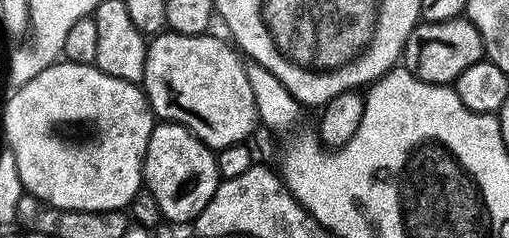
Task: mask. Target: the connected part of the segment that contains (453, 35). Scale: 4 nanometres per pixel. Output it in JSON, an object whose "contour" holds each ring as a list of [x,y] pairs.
{"contour":[[[466,16],[454,17],[448,21],[420,20],[403,48],[402,68],[417,79],[430,85],[454,86],[455,80],[473,63],[484,60],[481,31],[473,27]]]}

